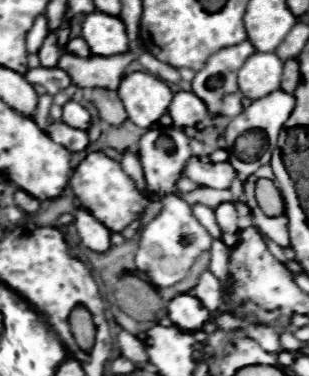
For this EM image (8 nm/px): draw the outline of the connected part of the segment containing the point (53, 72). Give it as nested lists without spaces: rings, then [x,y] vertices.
[[[37,67],[37,69],[29,69],[25,79],[33,85],[43,85],[47,87],[47,93],[49,95],[55,95],[57,91],[65,89],[71,79],[65,71],[61,71],[59,67]]]

